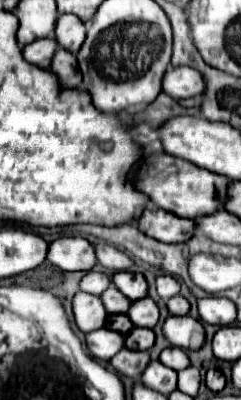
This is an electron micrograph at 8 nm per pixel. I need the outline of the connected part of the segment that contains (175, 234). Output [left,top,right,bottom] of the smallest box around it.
[134,210,194,242]

